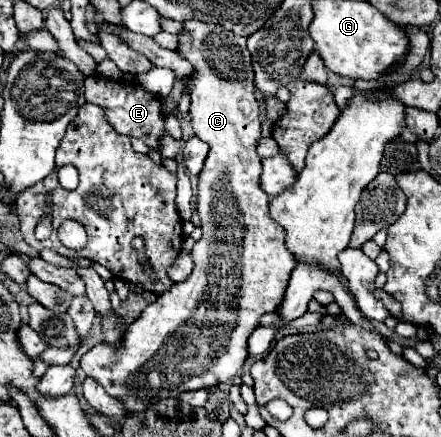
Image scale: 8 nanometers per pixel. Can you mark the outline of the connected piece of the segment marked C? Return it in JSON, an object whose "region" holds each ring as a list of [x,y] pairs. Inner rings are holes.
{"region":[[[191,19],[183,23],[177,53],[193,65],[193,77],[185,79],[185,91],[191,99],[189,117],[195,135],[209,143],[209,155],[199,173],[197,185],[203,237],[191,251],[195,267],[187,281],[171,285],[155,303],[147,305],[147,309],[127,325],[119,347],[103,341],[81,357],[81,369],[85,375],[99,381],[107,395],[119,399],[127,413],[155,407],[163,399],[179,399],[185,391],[211,389],[231,381],[249,355],[249,335],[257,329],[259,319],[265,313],[279,309],[279,301],[283,301],[283,293],[287,291],[289,275],[297,263],[295,255],[285,245],[283,227],[271,221],[271,197],[259,189],[261,157],[257,155],[257,143],[261,139],[261,119],[247,39],[223,29],[221,25],[207,25],[205,21]]]}

